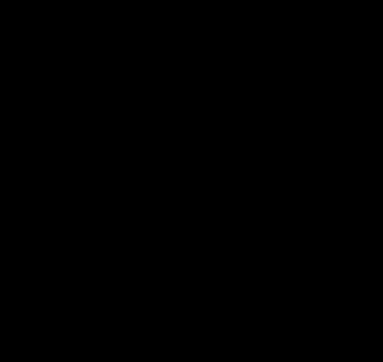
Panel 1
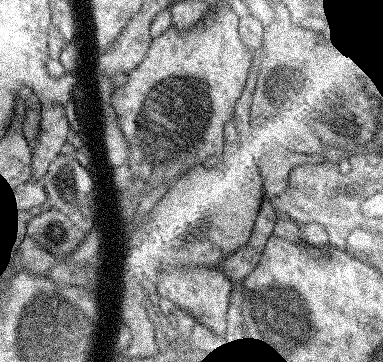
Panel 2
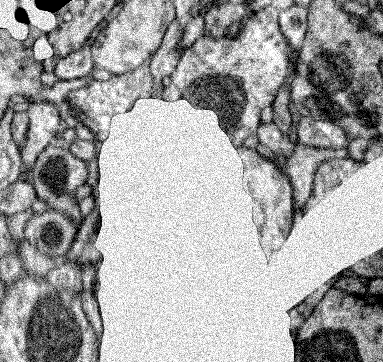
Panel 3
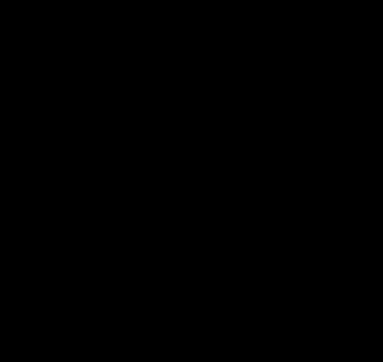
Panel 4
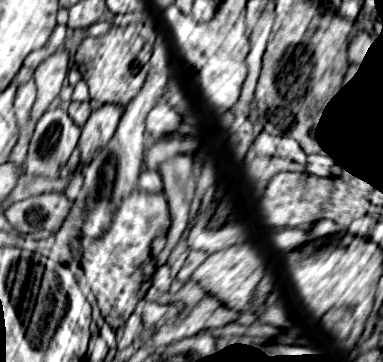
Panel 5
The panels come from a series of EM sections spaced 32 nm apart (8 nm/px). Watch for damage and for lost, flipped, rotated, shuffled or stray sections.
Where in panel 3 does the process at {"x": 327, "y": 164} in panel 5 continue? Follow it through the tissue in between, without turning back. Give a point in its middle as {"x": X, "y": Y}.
{"x": 357, "y": 149}

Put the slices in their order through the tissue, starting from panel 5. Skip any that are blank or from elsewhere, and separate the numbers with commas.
5, 3, 2

